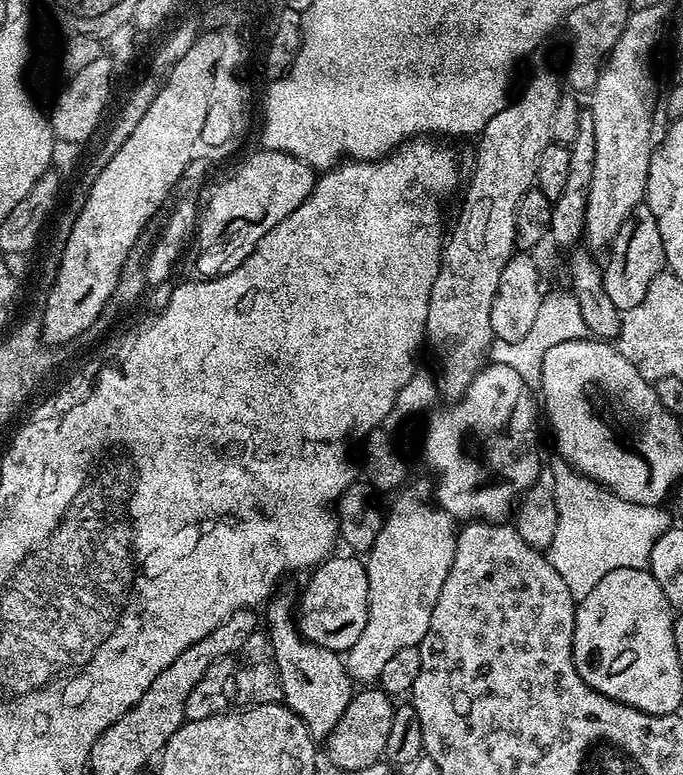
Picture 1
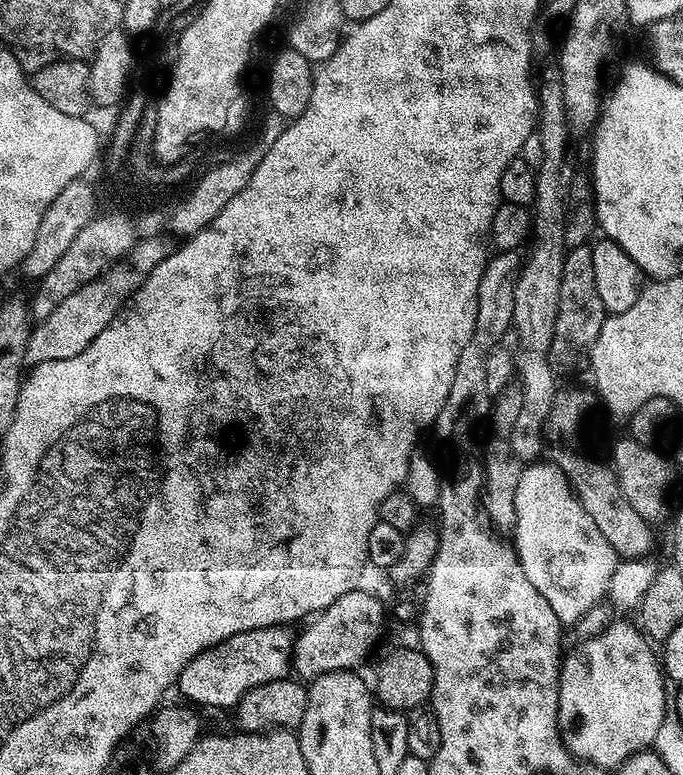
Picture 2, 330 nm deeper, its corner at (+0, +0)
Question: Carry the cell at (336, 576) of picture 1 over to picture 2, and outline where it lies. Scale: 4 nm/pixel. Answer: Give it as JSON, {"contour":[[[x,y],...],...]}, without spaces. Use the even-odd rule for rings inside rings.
{"contour":[[[275,624],[269,628],[258,630],[246,630],[226,638],[220,644],[207,648],[202,654],[198,654],[184,667],[178,681],[178,689],[193,705],[201,704],[204,708],[228,708],[235,709],[235,706],[244,695],[254,686],[262,686],[266,682],[285,679],[293,671],[292,667],[292,646],[294,643],[294,632],[291,627]]]}

